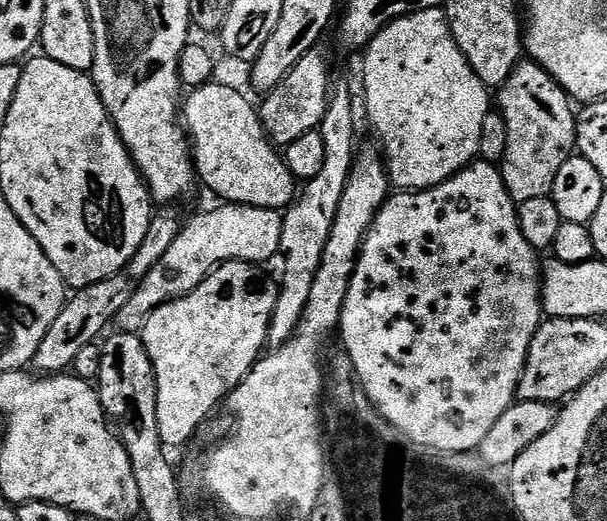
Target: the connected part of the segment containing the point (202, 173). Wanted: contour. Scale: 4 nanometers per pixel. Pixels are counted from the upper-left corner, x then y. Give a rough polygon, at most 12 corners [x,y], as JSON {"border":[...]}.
{"border":[[215,81],[180,107],[219,200],[281,212],[300,187],[258,107]]}

